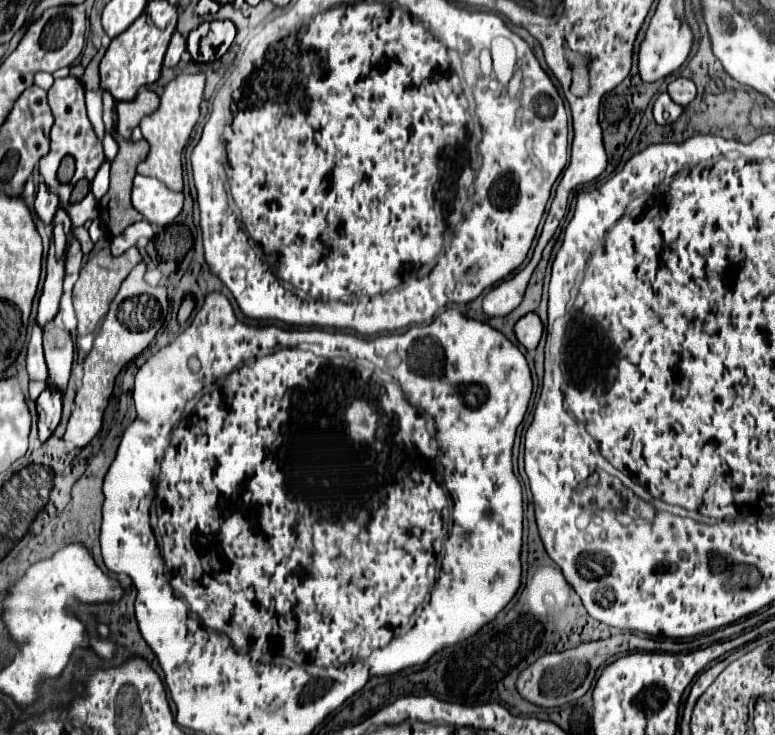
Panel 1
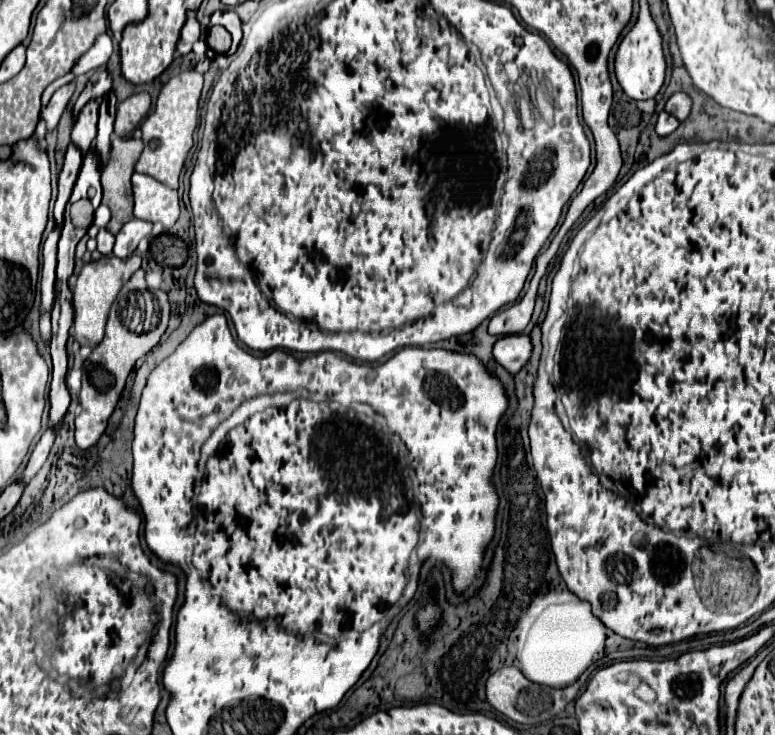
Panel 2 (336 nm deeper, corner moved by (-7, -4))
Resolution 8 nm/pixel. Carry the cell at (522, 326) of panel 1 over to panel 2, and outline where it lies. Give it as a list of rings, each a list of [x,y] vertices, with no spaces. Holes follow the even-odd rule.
[[[508,335],[500,337],[494,345],[494,359],[500,363],[510,375],[516,375],[530,359],[532,345],[528,335]]]

